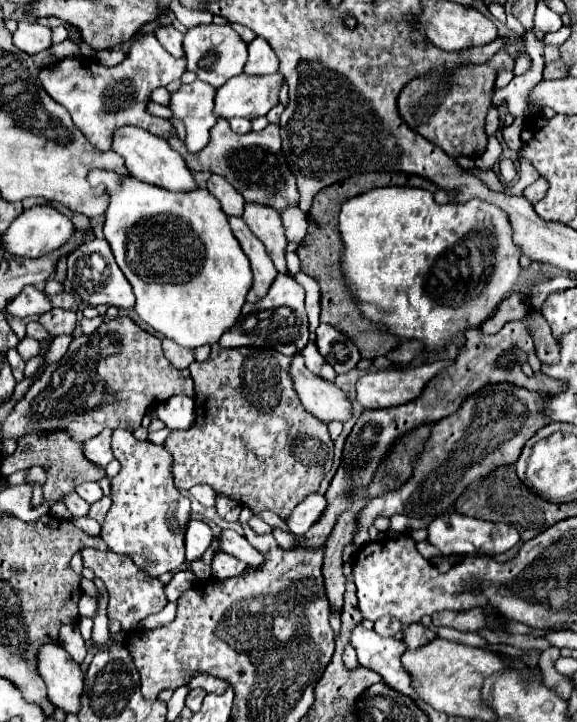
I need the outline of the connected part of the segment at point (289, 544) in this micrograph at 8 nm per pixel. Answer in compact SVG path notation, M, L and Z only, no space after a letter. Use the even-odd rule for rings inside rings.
M273 528L272 535L281 548L298 549L298 545L296 545L296 539L300 539L298 535L294 535L294 533L290 533L290 531L284 531L284 529L279 528Z

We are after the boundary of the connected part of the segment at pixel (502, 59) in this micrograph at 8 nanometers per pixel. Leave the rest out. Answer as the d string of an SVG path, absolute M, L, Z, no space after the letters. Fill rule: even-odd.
M500 49L490 61L482 65L468 63L464 67L434 67L430 73L420 75L418 79L412 79L404 85L404 89L398 95L398 113L402 121L428 139L432 145L440 147L450 157L466 155L466 157L478 157L486 149L486 133L484 123L488 111L494 107L492 95L494 95L494 81L500 69L512 69L514 59L508 55L508 51Z

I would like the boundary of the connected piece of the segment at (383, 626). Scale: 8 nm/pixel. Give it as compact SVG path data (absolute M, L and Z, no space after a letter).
M388 615L388 617L382 617L374 623L374 631L382 637L396 637L402 631L402 623Z

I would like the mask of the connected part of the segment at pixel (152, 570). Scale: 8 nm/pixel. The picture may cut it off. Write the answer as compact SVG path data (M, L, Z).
M130 431L112 433L112 451L122 469L110 479L112 507L102 525L102 539L110 551L128 555L148 575L158 577L184 565L184 527L190 519L190 499L184 499L172 481L174 457L164 445L132 439Z

